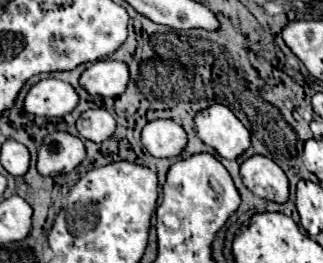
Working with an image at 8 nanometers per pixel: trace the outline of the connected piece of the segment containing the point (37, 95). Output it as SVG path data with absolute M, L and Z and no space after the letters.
M42 79L30 87L22 109L30 115L64 117L78 103L78 95L70 83L58 79Z

